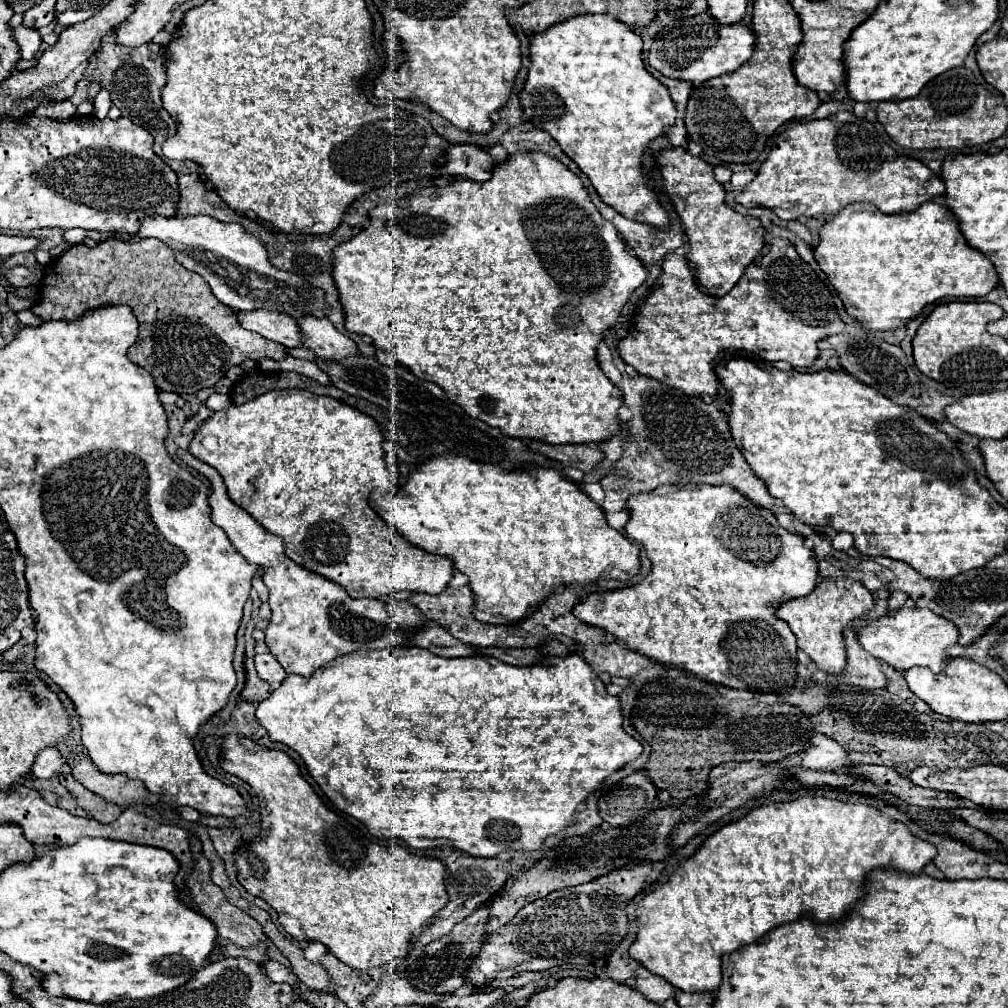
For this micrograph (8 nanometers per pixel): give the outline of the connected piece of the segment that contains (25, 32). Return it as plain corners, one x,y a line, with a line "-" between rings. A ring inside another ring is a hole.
19,24
15,28
15,36
21,44
21,58
23,60
35,58
35,54
39,52
39,46
41,46
41,34
35,28
27,28
27,26

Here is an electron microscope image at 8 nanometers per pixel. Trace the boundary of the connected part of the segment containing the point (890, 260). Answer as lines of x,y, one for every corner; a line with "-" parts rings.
925,202
925,204
921,204
917,210
913,210
913,212
909,212
909,214
893,214
893,216
891,216
891,214
883,214
881,210
877,210
877,208
871,206
871,204
853,204
853,206
847,206
845,210
841,210
841,214
831,216
831,220
823,226
823,230
821,230
821,240
819,240
819,244
815,246
813,252
815,252
815,260
819,262
821,270
827,274
829,282
833,284
833,288
835,288
837,294
839,294
839,298
843,300
847,314
853,316
855,320
859,320
859,324
861,324
865,330
897,330
897,328
905,328
905,326
909,324
909,320
917,318
925,306
935,304
935,302
941,300
941,298
965,298
965,296
967,296
967,298
981,298
981,296
989,294
989,292
997,286
997,282
999,282
997,270
995,270
995,266
989,262
989,258
987,258
983,252
971,248
971,246
967,244
967,240
963,238
955,214
953,214
947,206
941,206
941,204
937,204
937,202

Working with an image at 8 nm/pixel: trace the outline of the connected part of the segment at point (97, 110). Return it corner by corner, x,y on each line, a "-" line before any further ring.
101,86
99,94
95,96
95,108
93,108
93,114
95,114
97,118
105,118
107,112
109,112
109,108
111,108
111,96
109,96
107,88

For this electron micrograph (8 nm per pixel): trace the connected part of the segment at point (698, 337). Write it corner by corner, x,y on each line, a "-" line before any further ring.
777,238
769,244
763,258
753,262
745,270
737,286
733,286
733,290
721,298
701,294
687,258
679,254
669,254
669,258
665,258
665,274
661,276
661,282
653,286
645,304
639,308
633,326
617,348
625,364
633,366
639,374
655,378
661,384
677,388
689,396
705,394
715,398
719,378
713,370
713,360
721,350
747,350
769,362
785,360
793,368
807,368
813,366
819,358
821,350
817,342
833,334
841,334
843,330
845,322
837,314
833,294
829,292
825,282
805,260
799,258
789,240

